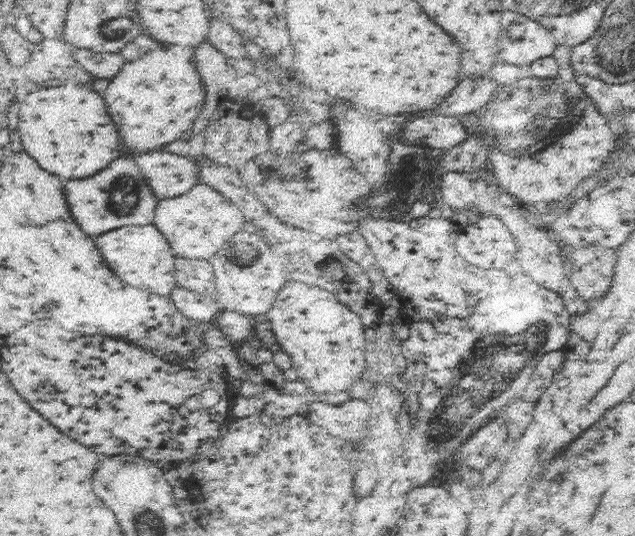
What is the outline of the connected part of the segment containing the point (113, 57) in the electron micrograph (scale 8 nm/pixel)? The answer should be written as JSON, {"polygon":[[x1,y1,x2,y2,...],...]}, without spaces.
{"polygon":[[75,48,73,57,85,74,91,73,99,79,113,79,127,63,121,55,125,53]]}

